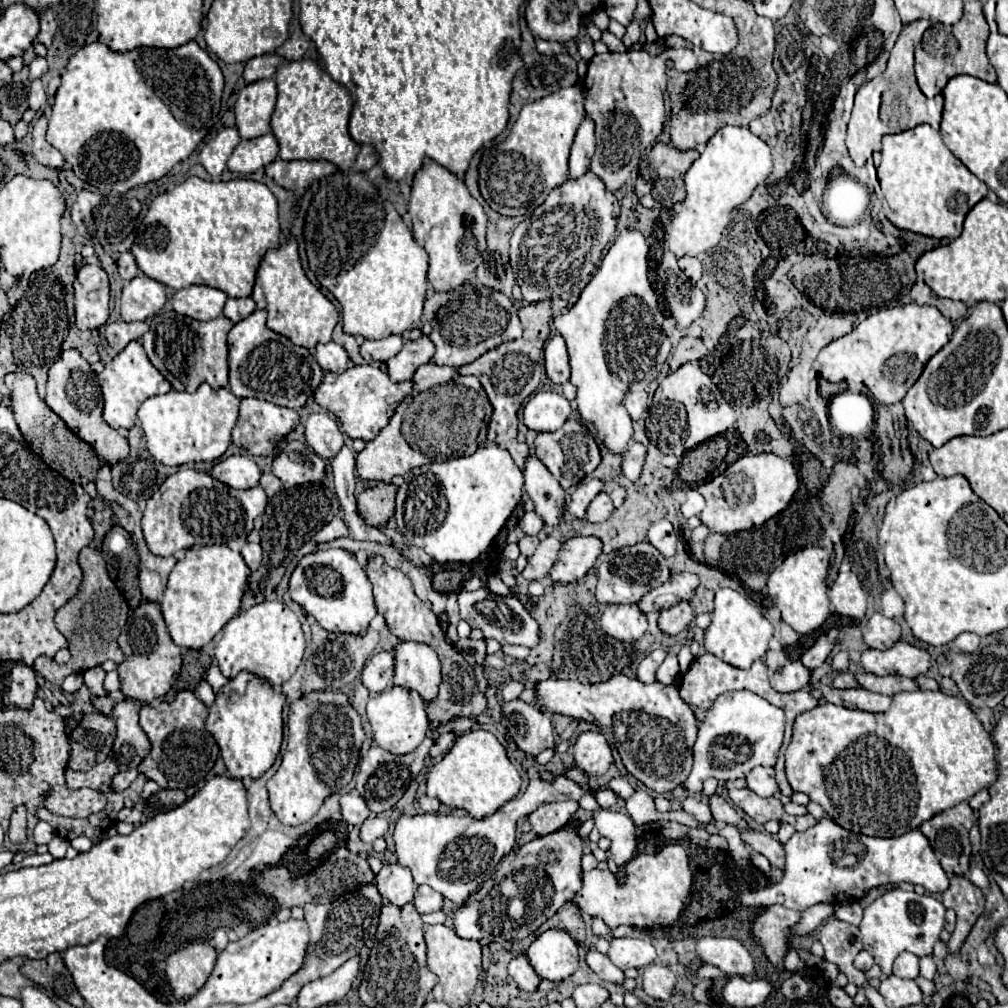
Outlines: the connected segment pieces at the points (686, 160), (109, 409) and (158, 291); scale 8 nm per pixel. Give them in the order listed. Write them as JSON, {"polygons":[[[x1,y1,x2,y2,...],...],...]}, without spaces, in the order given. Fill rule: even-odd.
{"polygons":[[[656,143,652,147,652,151,646,155,646,159,640,161,640,175,636,181,636,195,640,199,640,203,648,209,652,207,672,207,676,203,680,203,686,197,684,191,684,173,688,171,688,167,698,159,698,151,680,151,674,149,666,143]],[[138,341,128,343,106,367,104,371,98,375,98,383,102,387,102,395,104,395,104,421,114,427,126,427,130,429,136,421,136,411,138,407,154,397,154,395,164,395,168,393,172,387,170,383,160,375,160,371,156,371,156,367,148,361,144,347]],[[138,273,122,289,120,315,124,321,144,321,156,315,166,303,166,287,144,273]]]}

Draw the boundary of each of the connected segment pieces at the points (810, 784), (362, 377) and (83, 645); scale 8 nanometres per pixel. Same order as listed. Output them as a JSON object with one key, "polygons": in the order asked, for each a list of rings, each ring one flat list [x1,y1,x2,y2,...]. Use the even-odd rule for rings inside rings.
{"polygons":[[[918,689,912,693,896,693,892,697,890,709,884,713,868,713,868,711,858,711,858,709,846,709,846,707,836,707,832,703,826,703,826,705,812,709,812,711,806,711,794,723,792,743,786,749,786,775,788,775,790,787,794,793,798,793,798,791,806,793,810,797,810,801,822,805,822,809,830,815,830,819,834,823,842,825,844,829,854,831,854,833,862,833,862,835,870,835,870,837,900,837,912,829,918,829,924,821,932,819,936,813,942,813,944,809,950,809,962,801,970,801,972,795,990,787,996,781,998,771,996,771,996,761,994,761,992,737,986,733,982,723,976,719,976,715,968,707,968,703,964,703,964,699,960,699,960,697,944,695,942,691],[850,779,854,779,854,801,852,803,850,803,850,797,852,797]],[[356,365,352,369,346,369,344,373,328,373,324,377,324,383,316,389,316,401,320,407,332,411,348,437,372,441,392,419,396,413,396,407,410,395,412,381,394,383,384,371,372,367,372,365]],[[84,547,80,551,80,567,84,573,80,591,56,613,56,627,68,639,68,649,72,653,72,659,64,665,58,665,52,657,44,657,44,655,34,661,36,673,40,673,44,679,52,681,54,685,60,685,68,675,84,673,86,669,96,667,98,663,102,663,106,659,112,659,116,663,120,663,124,659,116,639,120,635,120,629,126,623,129,607,126,605,124,597,120,595,120,591,116,589,114,581,110,579,108,571,106,571,106,561,98,549]]]}

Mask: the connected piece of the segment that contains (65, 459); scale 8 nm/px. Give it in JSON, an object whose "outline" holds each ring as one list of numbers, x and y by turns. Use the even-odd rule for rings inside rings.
{"outline":[[8,373,6,375,6,387,12,391,10,393,10,407,16,415,16,423,20,427,20,433,24,435,26,443,30,445,30,449,42,457,42,461,52,467,54,471,58,471,62,477,66,477,68,481,76,483,76,485,86,485,94,479,96,471,100,469,100,459,96,457,96,453,92,451,92,447,88,443,84,443,82,439,78,439,68,427,66,423,38,397,36,393,36,381,32,379,32,375,24,375,24,373]]}

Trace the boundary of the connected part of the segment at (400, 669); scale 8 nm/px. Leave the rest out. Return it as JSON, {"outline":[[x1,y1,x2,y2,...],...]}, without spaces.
{"outline":[[398,643,394,647,394,661,394,685,418,691,424,701,438,695,440,661,426,643]]}

